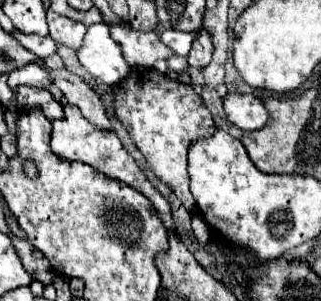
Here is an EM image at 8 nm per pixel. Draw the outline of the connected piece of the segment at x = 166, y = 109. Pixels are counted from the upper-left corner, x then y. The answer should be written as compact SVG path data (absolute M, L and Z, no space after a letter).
M154 70L154 76L128 76L124 84L116 88L116 116L126 124L134 144L148 158L152 172L172 188L172 192L182 200L186 210L194 210L194 198L188 190L186 154L188 146L214 132L214 120L204 100L192 90L190 84L178 84L168 80L164 74Z

